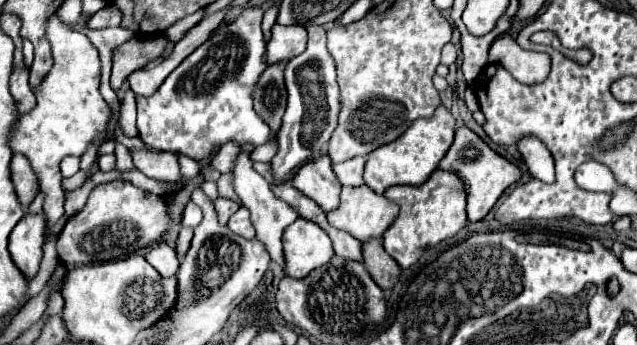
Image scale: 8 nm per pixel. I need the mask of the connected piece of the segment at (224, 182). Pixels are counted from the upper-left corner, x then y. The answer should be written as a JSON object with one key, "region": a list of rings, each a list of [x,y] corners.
{"region":[[[230,173],[220,175],[220,179],[218,179],[218,193],[220,193],[222,197],[228,197],[228,199],[238,201],[238,197],[236,197],[236,193],[234,193],[234,189],[232,189],[232,175],[230,175]]]}

